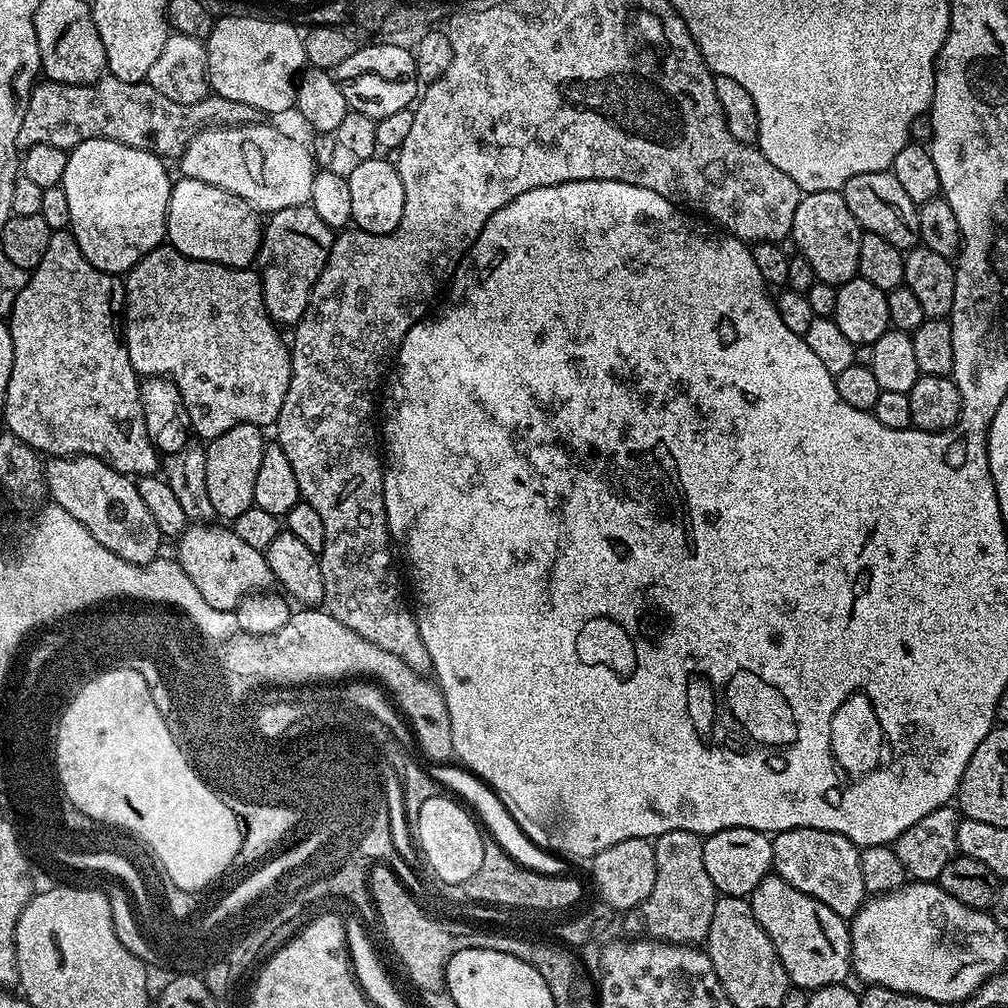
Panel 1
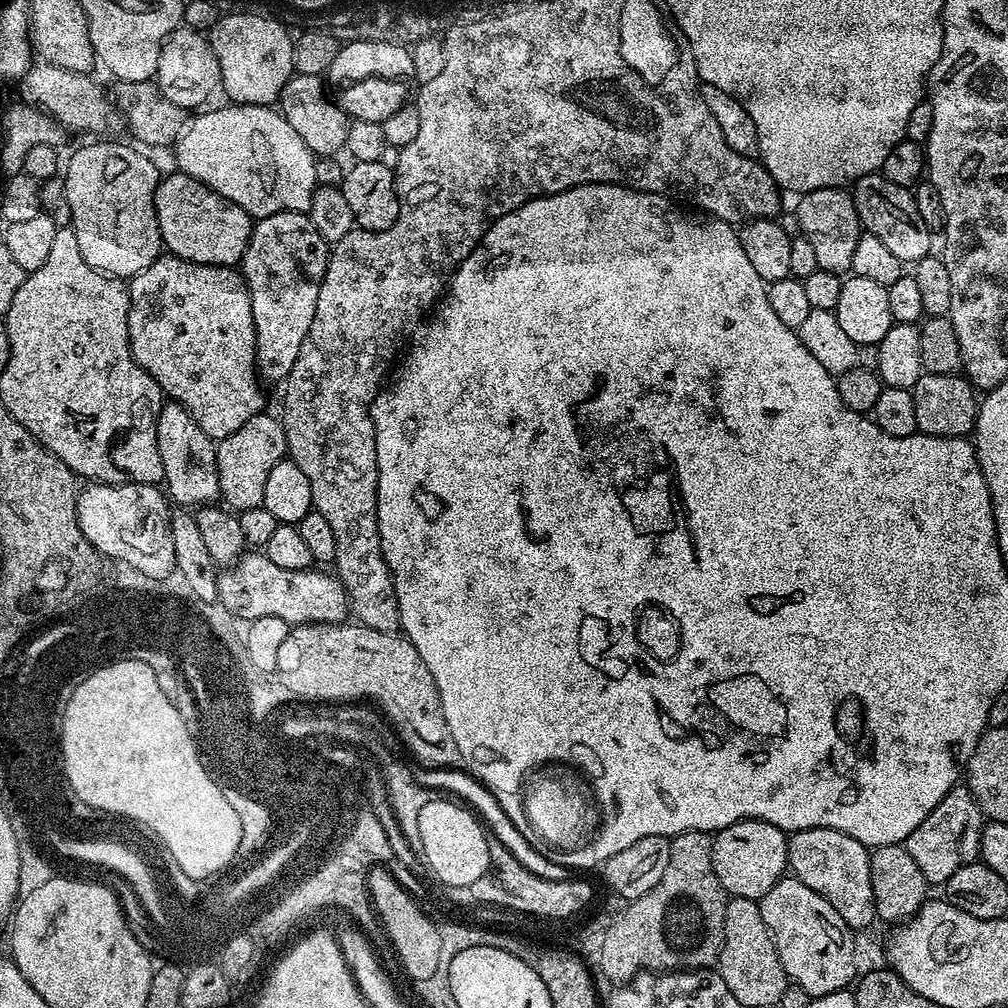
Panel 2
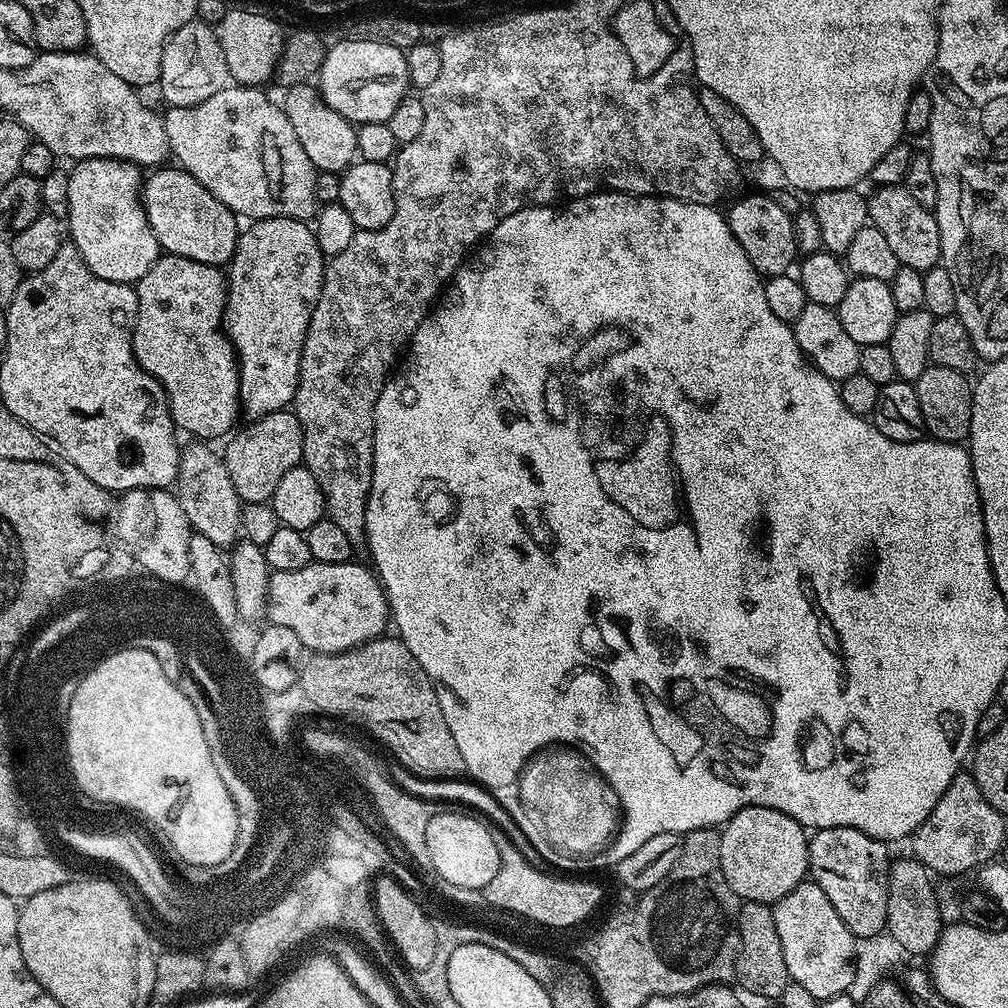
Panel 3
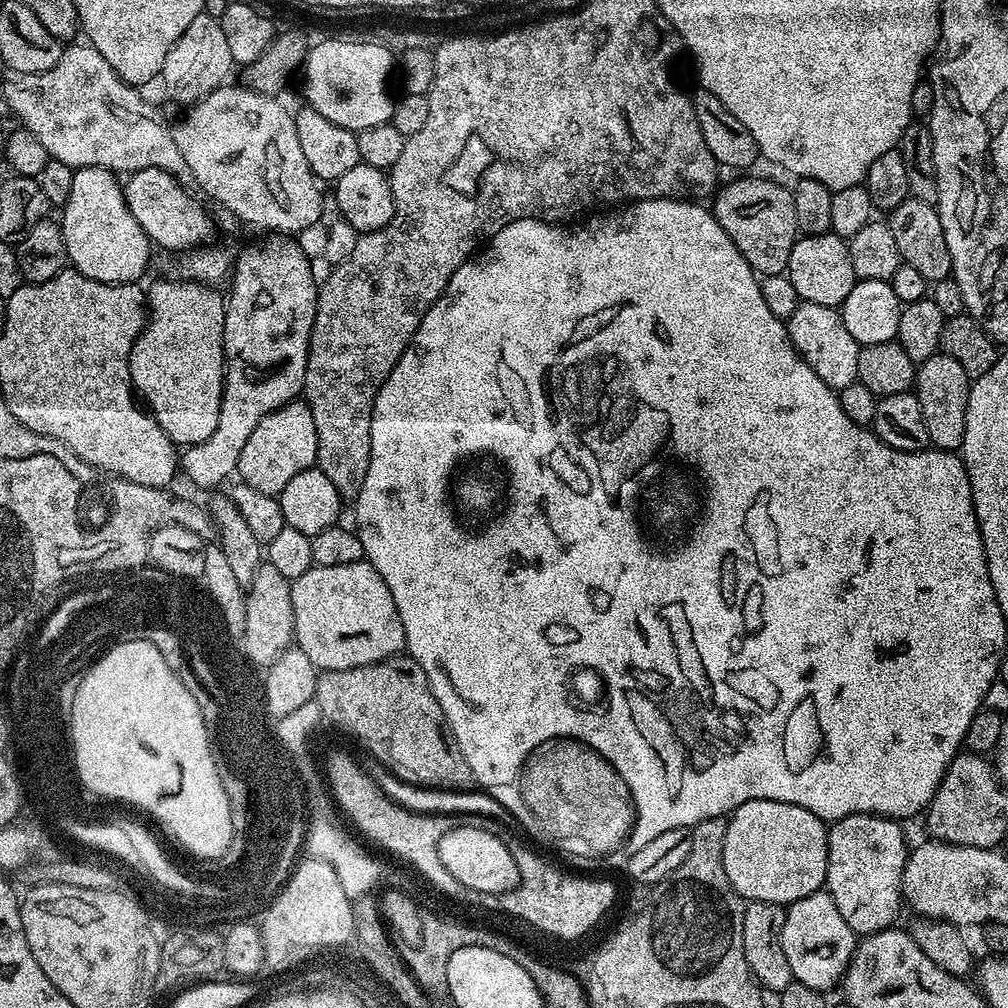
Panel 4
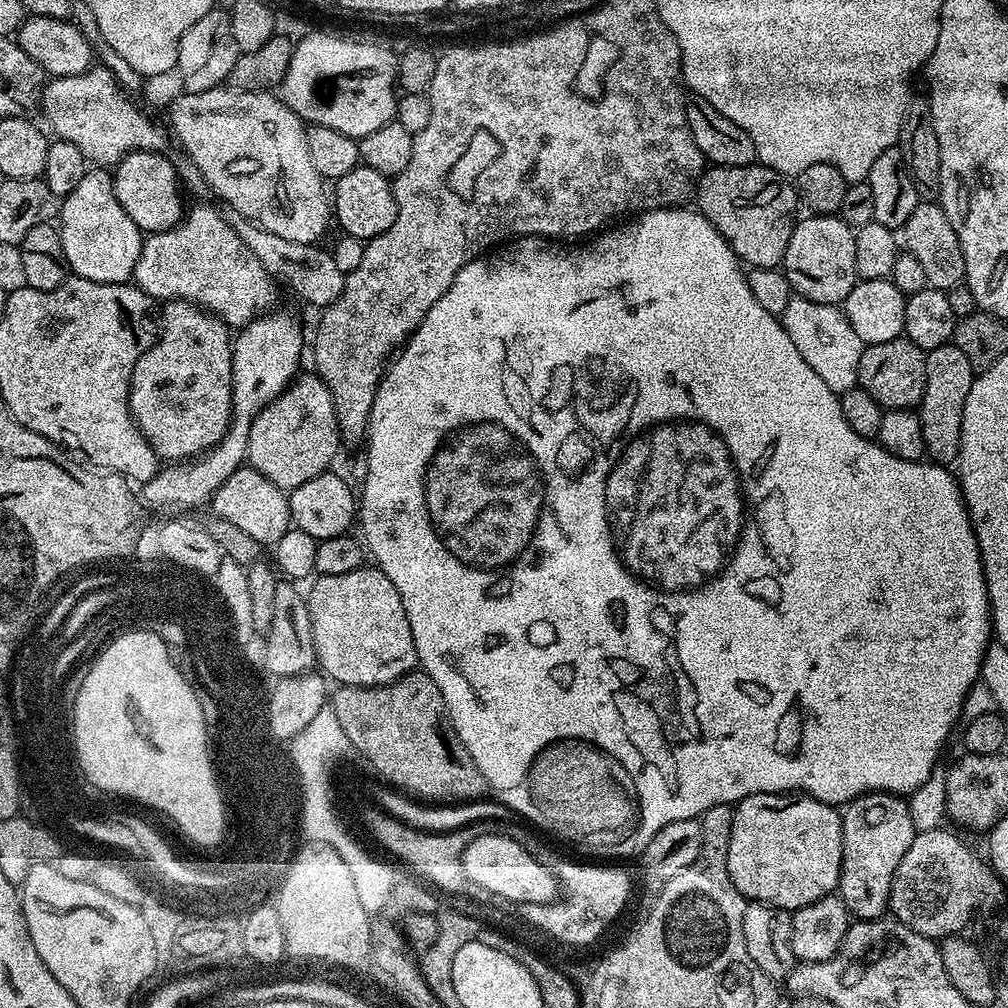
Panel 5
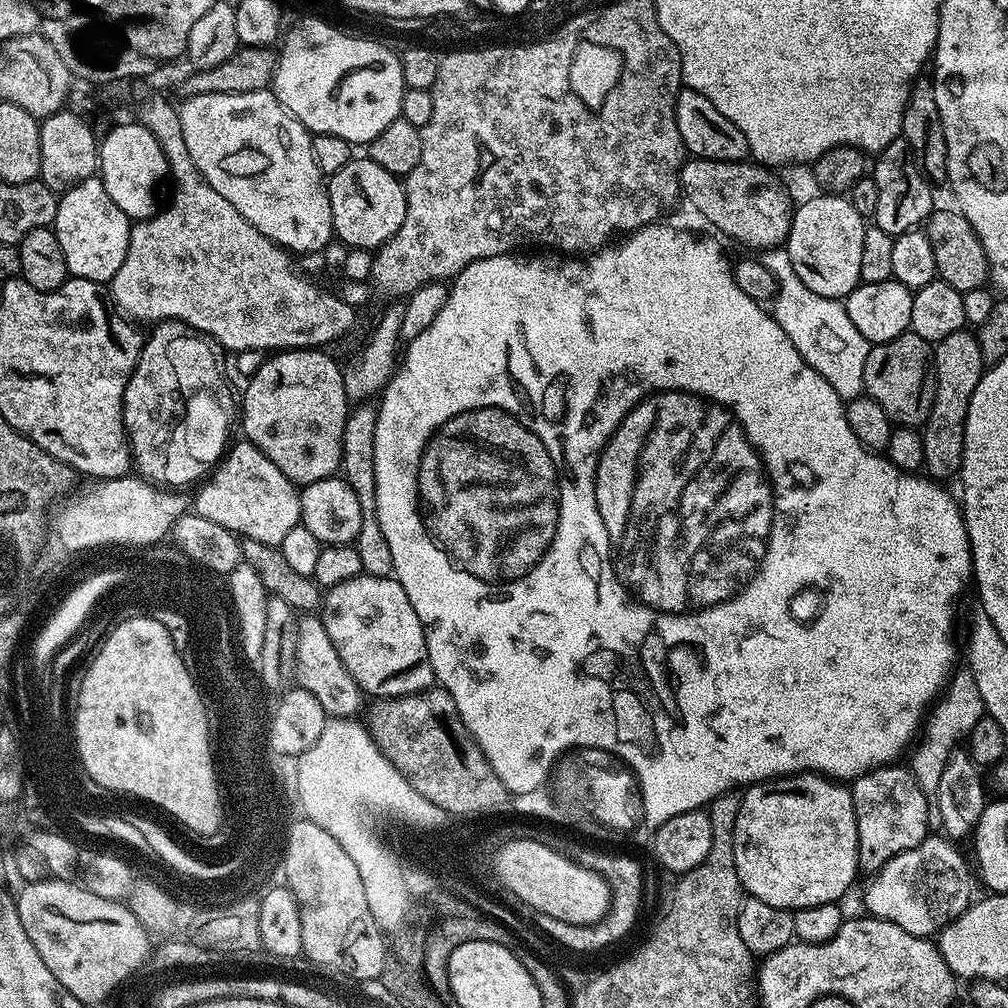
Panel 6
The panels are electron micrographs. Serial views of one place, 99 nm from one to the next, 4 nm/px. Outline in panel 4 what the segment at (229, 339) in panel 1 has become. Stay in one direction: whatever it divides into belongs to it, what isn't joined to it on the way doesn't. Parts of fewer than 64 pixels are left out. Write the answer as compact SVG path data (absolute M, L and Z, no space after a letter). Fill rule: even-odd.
M173 278L173 280L154 281L152 289L149 287L146 292L144 331L140 333L130 350L132 387L138 393L139 399L146 405L147 411L152 413L158 426L162 426L162 430L166 430L172 443L177 446L190 445L190 438L192 438L192 444L202 442L202 434L206 434L206 432L198 432L198 428L202 428L202 426L208 428L208 424L212 424L212 416L219 414L222 410L226 367L224 363L224 306L226 300L216 291L217 289L213 285L201 284L199 280ZM192 378L198 378L198 382L206 382L206 386L210 386L210 390L214 392L212 394L212 410L208 410L204 422L200 422L200 414L202 414L200 408L190 406L190 394L188 394L188 410L190 412L182 412L184 414L182 420L180 420L180 412L178 412L178 418L176 416L172 418L172 406L176 408L176 404L184 404L182 408L186 408L186 394L182 392L184 390L182 386L186 386L186 382L192 382Z

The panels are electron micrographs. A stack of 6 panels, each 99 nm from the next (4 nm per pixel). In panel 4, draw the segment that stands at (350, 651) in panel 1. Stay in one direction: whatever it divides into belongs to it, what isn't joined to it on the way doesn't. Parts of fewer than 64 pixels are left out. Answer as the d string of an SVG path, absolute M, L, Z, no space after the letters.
M407 654L399 656L391 656L384 661L382 665L384 671L384 680L376 677L378 672L377 665L360 666L351 668L350 670L334 670L333 672L320 672L316 677L316 695L314 697L315 707L320 707L320 712L333 724L336 728L341 728L344 732L349 732L374 759L380 764L385 764L394 775L400 780L405 780L408 784L417 784L420 788L468 788L473 787L472 771L470 765L467 764L466 758L462 758L462 750L458 750L458 742L454 738L454 734L450 730L450 726L446 722L446 714L442 714L442 706L438 706L438 698L434 698L430 682L426 678L426 670L422 670L422 666L418 666L418 662L414 662L414 658Z

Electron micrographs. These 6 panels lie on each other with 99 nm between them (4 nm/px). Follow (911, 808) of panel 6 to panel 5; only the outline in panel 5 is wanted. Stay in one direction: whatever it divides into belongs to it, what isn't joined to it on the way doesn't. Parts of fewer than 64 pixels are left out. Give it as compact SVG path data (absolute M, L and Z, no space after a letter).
M868 792L850 801L843 809L842 870L838 895L856 920L878 920L889 911L894 876L902 858L906 858L906 850L910 850L917 833L908 803L905 797L893 796L890 792Z

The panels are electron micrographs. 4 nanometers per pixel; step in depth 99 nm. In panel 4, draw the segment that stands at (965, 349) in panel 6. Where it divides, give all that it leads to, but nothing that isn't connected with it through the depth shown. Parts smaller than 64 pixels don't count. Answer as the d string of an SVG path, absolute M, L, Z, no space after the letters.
M937 354L926 358L916 370L914 391L918 402L922 402L922 418L926 418L926 434L930 434L930 445L942 452L963 449L966 434L966 406L972 385L966 370L954 358Z

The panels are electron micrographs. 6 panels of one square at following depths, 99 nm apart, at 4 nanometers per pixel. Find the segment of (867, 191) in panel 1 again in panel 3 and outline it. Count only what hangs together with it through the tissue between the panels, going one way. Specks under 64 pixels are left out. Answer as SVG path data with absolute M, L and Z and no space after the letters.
M902 186L875 189L873 196L867 197L868 219L871 227L882 230L886 242L898 254L901 265L926 273L941 263L940 231L935 215L929 209L918 206L914 198Z

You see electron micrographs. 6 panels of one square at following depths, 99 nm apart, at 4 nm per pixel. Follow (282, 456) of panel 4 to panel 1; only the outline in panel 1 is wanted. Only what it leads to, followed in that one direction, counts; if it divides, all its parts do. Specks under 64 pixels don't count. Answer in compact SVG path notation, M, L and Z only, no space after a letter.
M239 424L226 434L215 436L214 439L207 441L204 448L204 457L206 458L206 494L210 498L210 506L214 506L217 517L221 521L231 522L242 514L242 510L253 507L254 482L258 482L258 470L262 467L262 454L266 437L263 436L261 425L259 424Z

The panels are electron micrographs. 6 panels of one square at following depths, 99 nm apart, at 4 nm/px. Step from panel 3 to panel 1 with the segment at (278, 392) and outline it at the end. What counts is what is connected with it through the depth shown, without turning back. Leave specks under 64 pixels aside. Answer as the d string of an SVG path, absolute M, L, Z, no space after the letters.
M309 203L290 206L267 217L262 228L258 275L264 291L264 305L277 325L295 326L308 309L312 288L326 266L333 239L334 229L318 218Z

